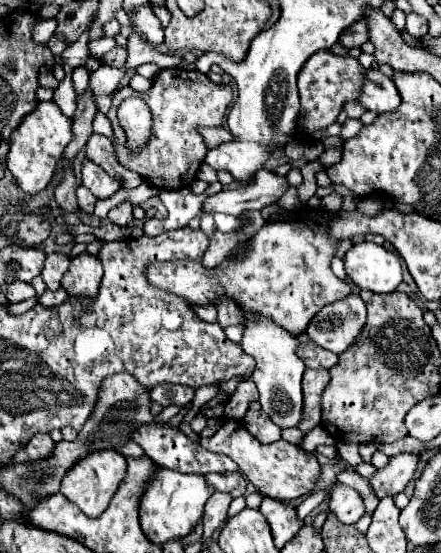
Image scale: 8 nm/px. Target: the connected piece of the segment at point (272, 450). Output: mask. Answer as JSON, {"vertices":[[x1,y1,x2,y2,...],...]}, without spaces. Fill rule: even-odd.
{"vertices":[[224,419,220,429,212,437,200,439,200,445,212,453,222,453,234,459,240,471,258,489,258,493,266,497,274,497,278,501,290,501,308,495,314,489,320,475,320,465,312,453,306,453,284,439,272,445,262,445,254,435,248,433,244,423,236,419]]}

